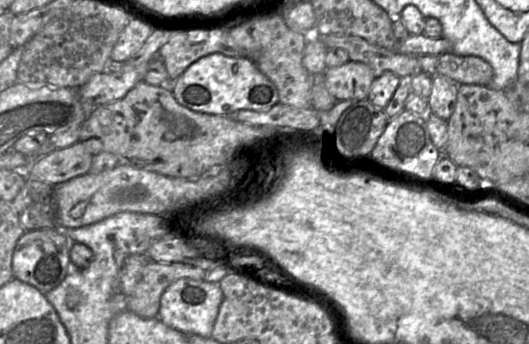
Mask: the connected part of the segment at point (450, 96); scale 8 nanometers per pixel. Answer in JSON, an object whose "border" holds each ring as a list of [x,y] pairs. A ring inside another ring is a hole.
{"border":[[[446,76],[431,77],[432,88],[428,98],[428,112],[448,121],[456,107],[458,84]]]}

